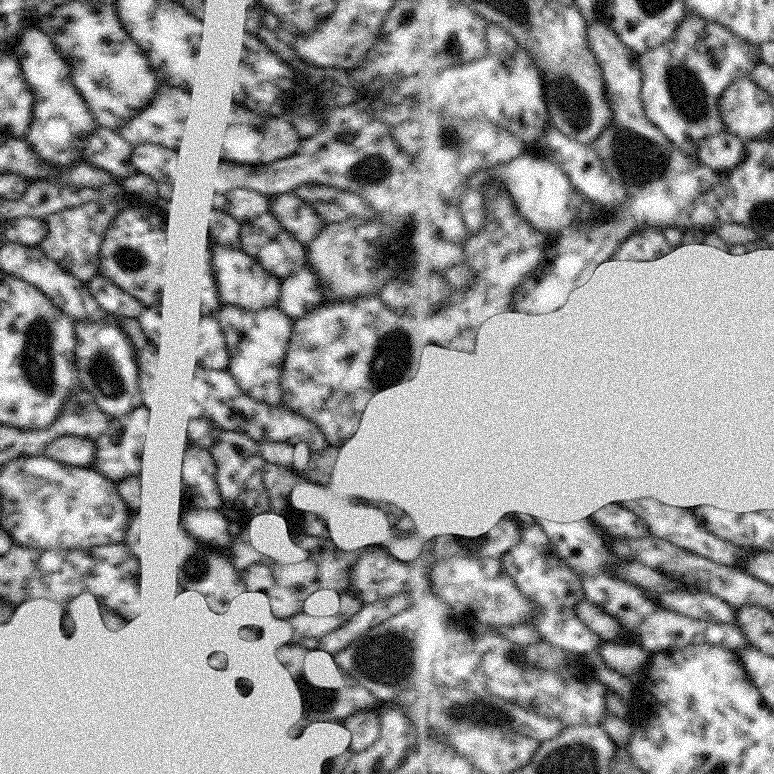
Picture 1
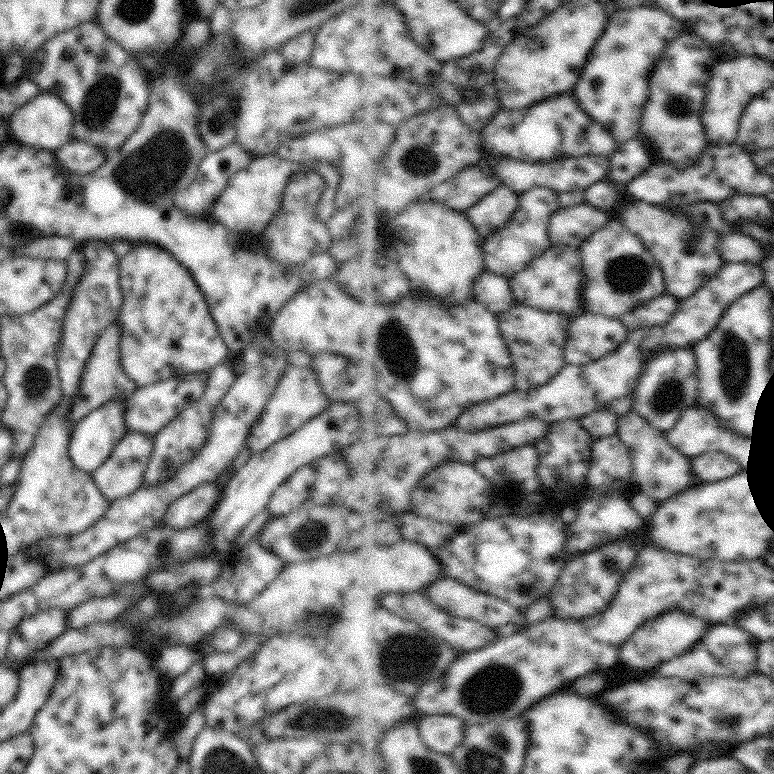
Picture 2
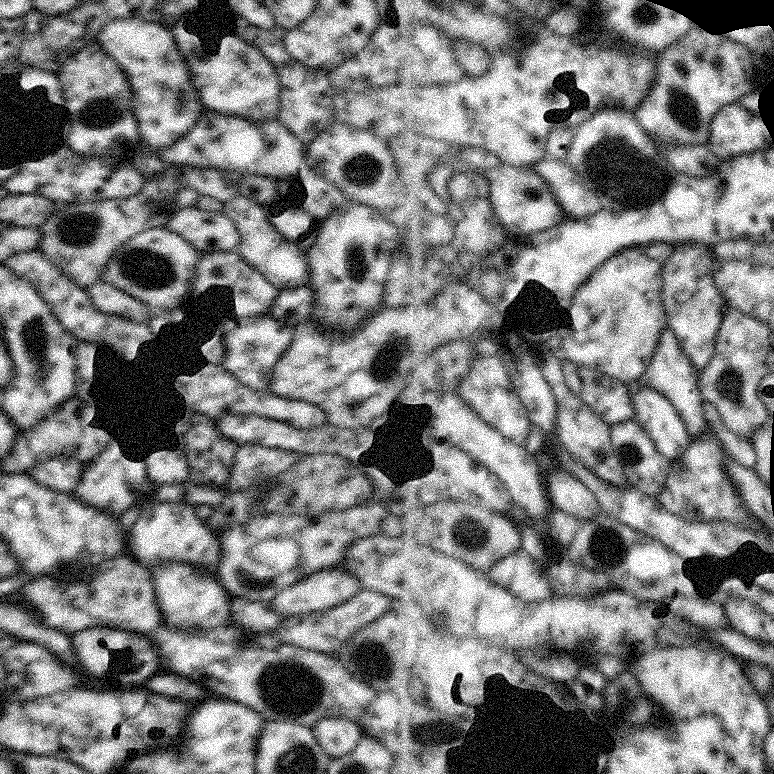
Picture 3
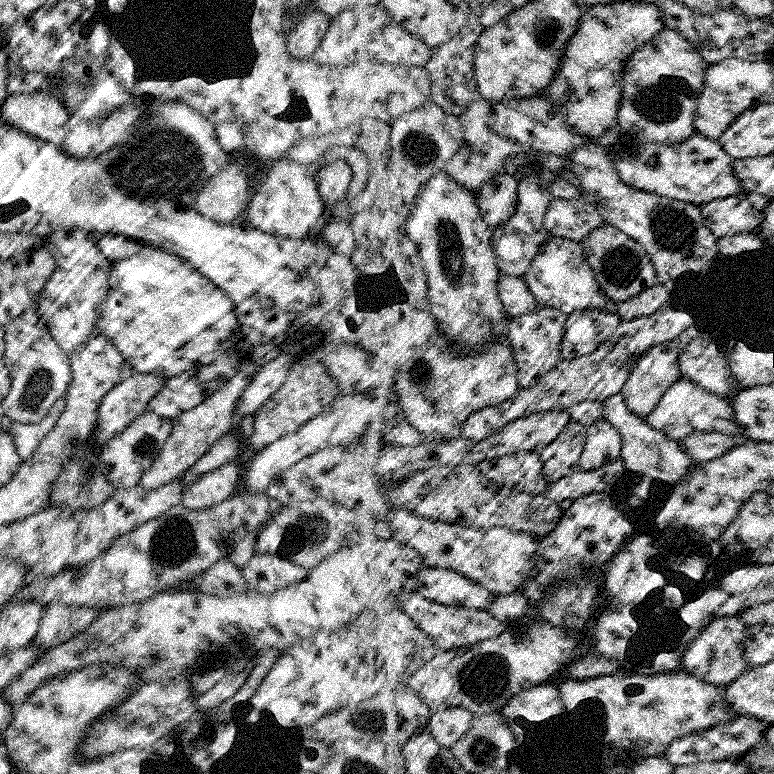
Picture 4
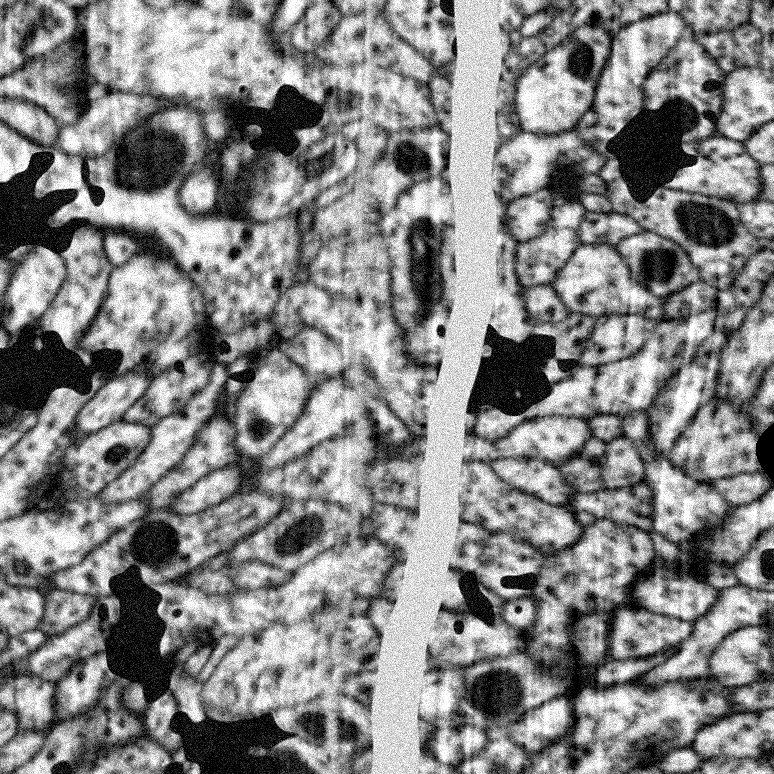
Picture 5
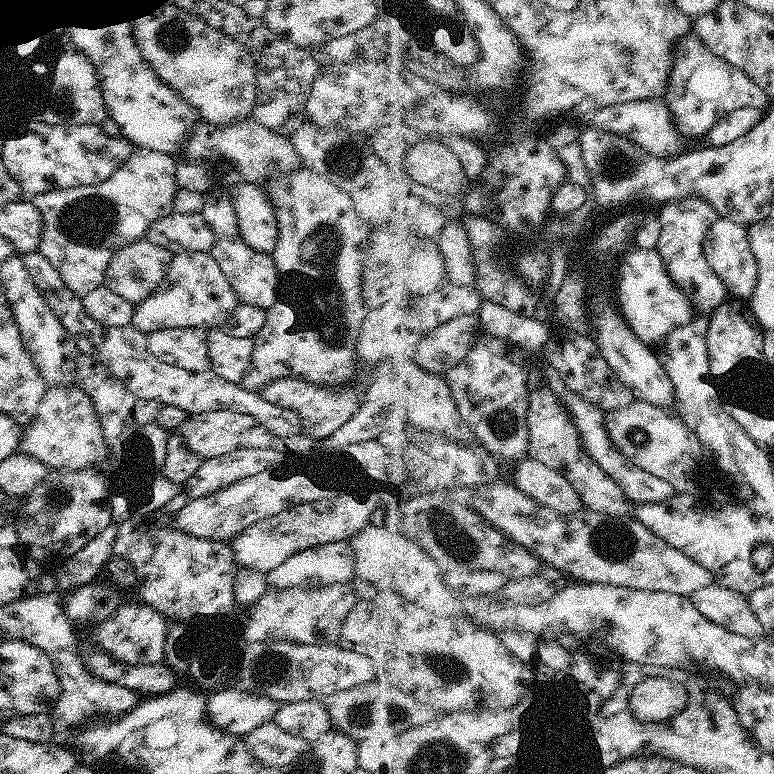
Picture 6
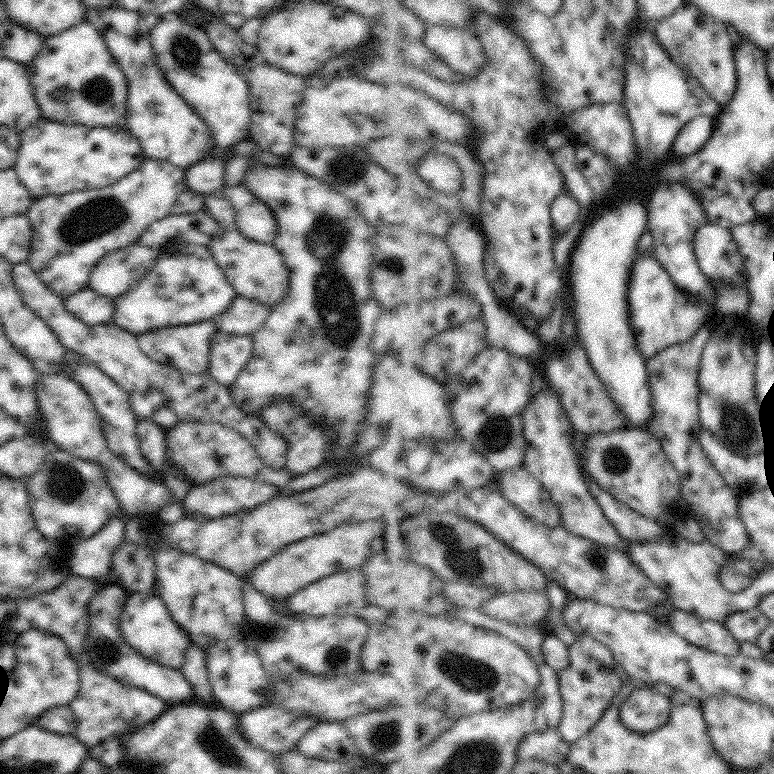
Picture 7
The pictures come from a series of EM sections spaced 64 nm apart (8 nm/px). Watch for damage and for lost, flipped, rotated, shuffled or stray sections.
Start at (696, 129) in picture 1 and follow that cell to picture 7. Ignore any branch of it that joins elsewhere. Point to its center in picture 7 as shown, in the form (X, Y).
(697, 44)

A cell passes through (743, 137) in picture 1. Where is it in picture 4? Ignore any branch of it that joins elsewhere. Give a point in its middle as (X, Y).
(43, 115)

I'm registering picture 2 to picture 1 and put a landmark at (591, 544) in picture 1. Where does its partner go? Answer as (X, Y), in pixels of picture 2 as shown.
(202, 542)

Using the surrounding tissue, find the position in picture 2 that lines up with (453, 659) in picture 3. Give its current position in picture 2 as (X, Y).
(317, 650)

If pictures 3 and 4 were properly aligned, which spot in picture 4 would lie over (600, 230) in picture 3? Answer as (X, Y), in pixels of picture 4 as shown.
(191, 231)

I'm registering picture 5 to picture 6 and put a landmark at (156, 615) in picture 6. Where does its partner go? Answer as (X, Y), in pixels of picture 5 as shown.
(612, 616)

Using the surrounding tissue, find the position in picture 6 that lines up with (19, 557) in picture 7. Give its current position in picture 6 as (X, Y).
(0, 574)

